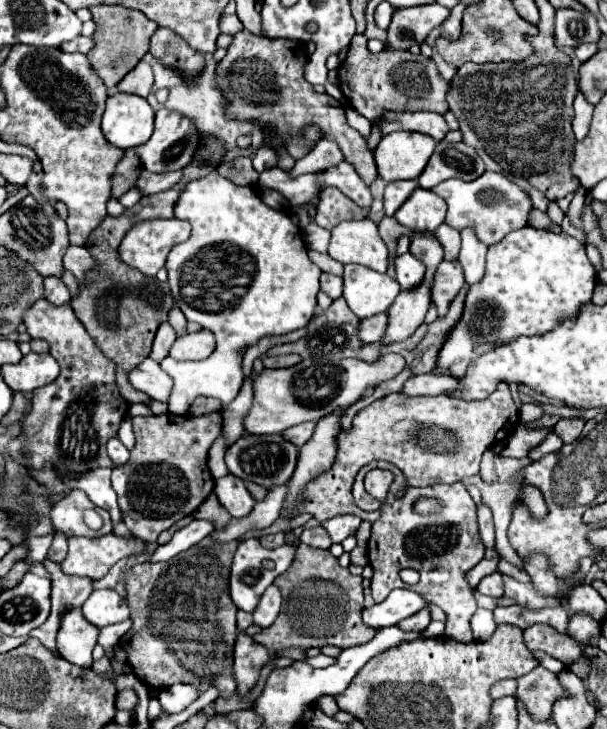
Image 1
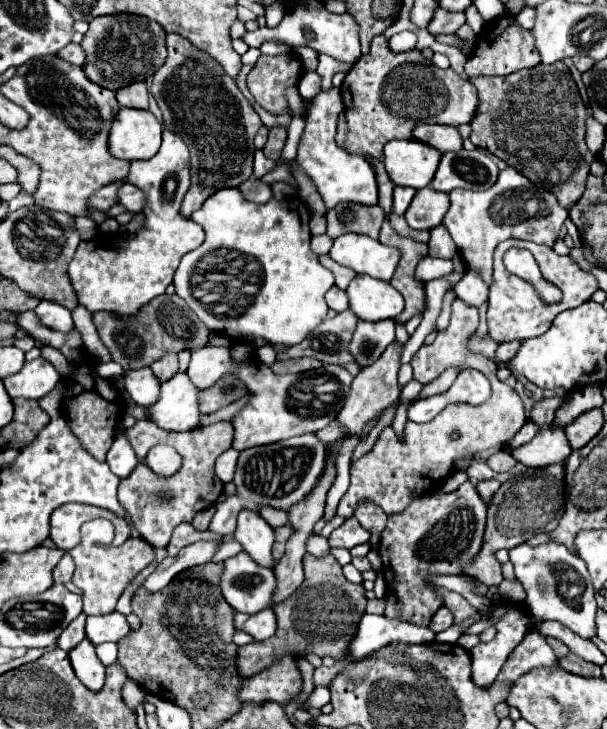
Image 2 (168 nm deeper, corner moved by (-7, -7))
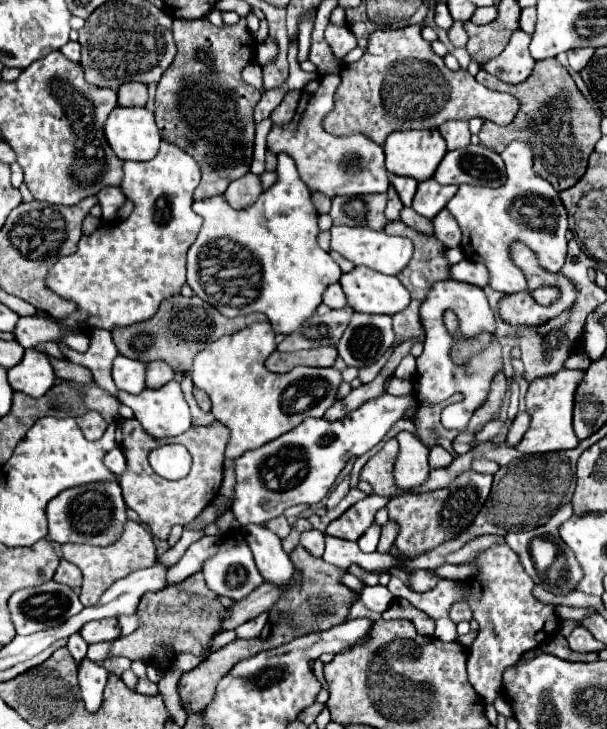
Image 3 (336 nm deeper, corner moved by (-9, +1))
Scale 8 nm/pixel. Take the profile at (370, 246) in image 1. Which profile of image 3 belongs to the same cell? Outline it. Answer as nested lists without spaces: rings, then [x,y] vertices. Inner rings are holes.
[[[333,226],[331,228],[331,250],[339,252],[347,260],[351,260],[357,266],[369,266],[371,270],[397,276],[409,262],[413,254],[413,244],[409,238],[401,236],[387,236],[385,232],[375,232],[365,226],[349,228],[349,226]]]

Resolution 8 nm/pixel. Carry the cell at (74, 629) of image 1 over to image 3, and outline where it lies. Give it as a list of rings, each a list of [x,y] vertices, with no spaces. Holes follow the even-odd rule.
[[[83,660],[79,668],[79,688],[87,712],[97,712],[103,704],[103,688],[107,684],[109,672],[91,660]]]

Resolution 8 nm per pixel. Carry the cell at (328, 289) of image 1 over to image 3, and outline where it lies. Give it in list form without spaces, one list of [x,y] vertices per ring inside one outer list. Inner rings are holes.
[[[331,284],[325,294],[323,294],[323,304],[327,304],[329,308],[343,308],[347,302],[345,302],[345,294],[341,292],[341,286],[339,284]]]

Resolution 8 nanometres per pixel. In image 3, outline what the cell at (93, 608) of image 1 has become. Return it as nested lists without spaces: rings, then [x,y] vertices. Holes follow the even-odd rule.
[[[105,618],[105,620],[95,620],[85,624],[79,634],[83,636],[83,640],[87,644],[95,644],[95,642],[113,642],[115,638],[119,638],[119,624],[115,618]]]

